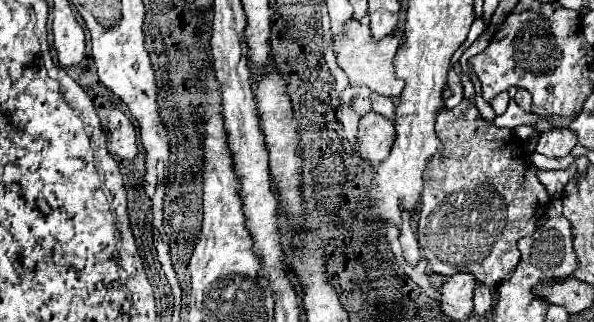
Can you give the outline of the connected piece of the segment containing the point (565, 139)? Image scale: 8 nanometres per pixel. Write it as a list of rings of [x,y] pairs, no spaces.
[[[562,127],[562,129],[554,129],[550,133],[542,133],[534,151],[542,153],[546,157],[552,157],[552,159],[562,159],[562,157],[570,155],[570,151],[576,143],[578,143],[576,135],[568,127]]]

